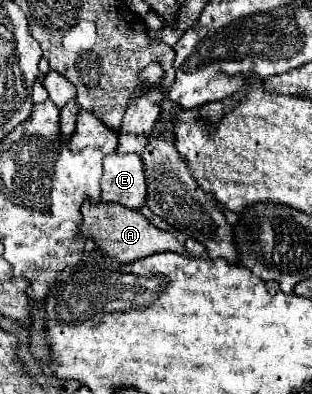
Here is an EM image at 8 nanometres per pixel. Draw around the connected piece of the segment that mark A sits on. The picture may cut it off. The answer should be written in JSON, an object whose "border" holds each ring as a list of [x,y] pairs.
{"border":[[[84,200],[80,212],[82,212],[82,222],[78,226],[78,232],[82,234],[82,238],[92,240],[104,258],[114,258],[120,264],[128,264],[128,262],[146,258],[156,252],[186,254],[184,246],[170,232],[164,232],[164,230],[152,226],[138,210],[128,210],[122,204],[114,204],[114,202]]]}

